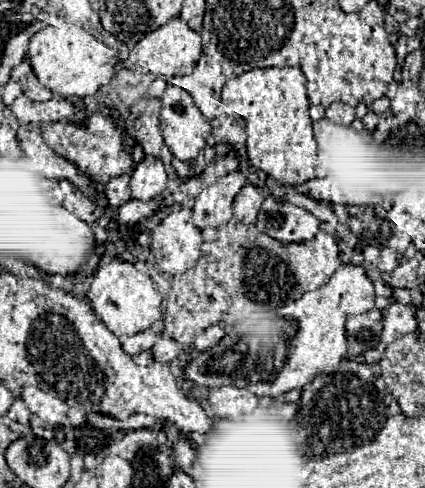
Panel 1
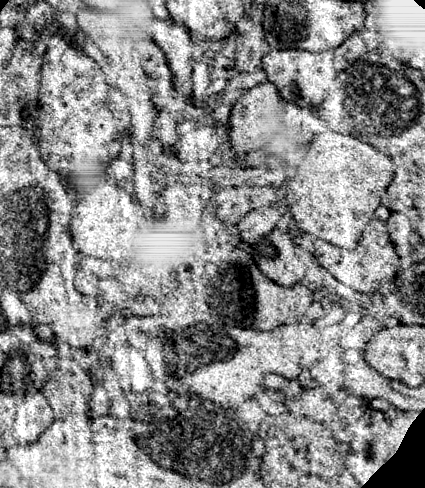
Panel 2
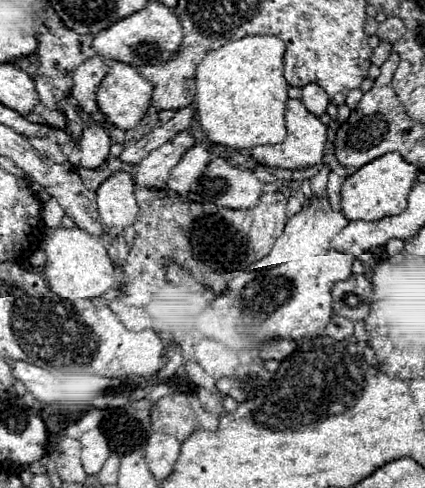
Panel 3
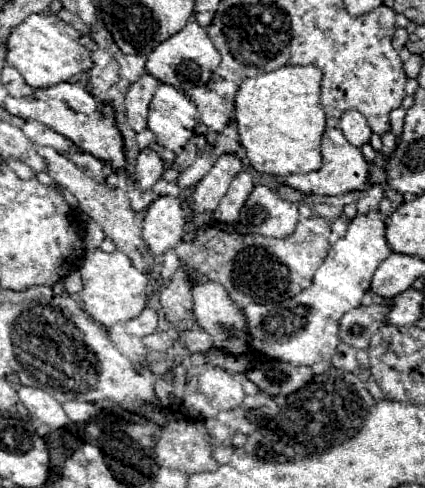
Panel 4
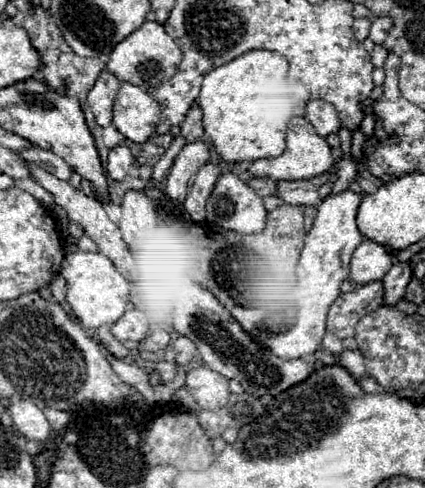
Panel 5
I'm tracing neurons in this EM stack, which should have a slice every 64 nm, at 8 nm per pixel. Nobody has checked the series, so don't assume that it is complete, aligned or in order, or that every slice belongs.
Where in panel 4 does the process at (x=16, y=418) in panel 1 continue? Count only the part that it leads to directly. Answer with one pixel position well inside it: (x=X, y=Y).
(x=2, y=394)

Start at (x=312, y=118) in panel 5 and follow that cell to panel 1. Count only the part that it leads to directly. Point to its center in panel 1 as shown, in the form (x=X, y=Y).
(x=339, y=112)

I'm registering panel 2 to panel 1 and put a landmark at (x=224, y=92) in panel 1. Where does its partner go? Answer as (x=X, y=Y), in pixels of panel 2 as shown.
(x=318, y=140)

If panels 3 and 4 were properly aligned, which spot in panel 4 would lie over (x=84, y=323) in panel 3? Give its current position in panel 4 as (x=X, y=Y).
(x=84, y=349)

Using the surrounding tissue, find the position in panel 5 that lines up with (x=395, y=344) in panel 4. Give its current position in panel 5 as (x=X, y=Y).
(x=380, y=328)

